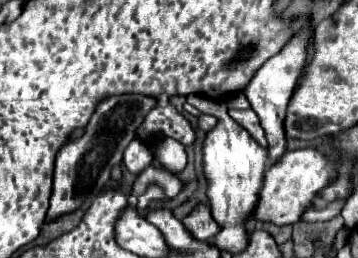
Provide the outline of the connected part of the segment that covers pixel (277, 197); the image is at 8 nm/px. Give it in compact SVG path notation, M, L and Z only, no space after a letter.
M304 148L304 150L294 150L286 152L278 162L274 162L266 172L264 172L264 182L262 190L256 202L254 210L254 220L260 222L272 222L272 224L294 224L300 220L302 212L306 206L318 196L318 192L334 180L336 170L328 164L328 158L320 154L314 148Z

